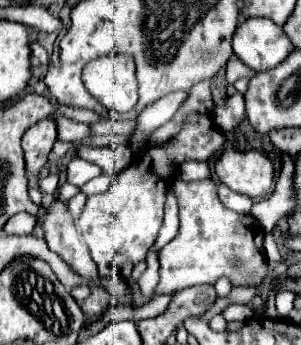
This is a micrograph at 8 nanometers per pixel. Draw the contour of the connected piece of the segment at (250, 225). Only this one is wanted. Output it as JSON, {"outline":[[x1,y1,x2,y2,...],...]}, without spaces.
{"outline":[[176,180,174,190,180,206,180,232,160,252,160,284,156,288,156,294,174,294,188,286,214,284,220,276,230,278,232,286,256,286,264,282,268,274,268,264,266,264,266,254,262,246,264,228,258,224,258,220,250,214,238,214,228,210,216,196,214,180,202,180,202,182]]}

